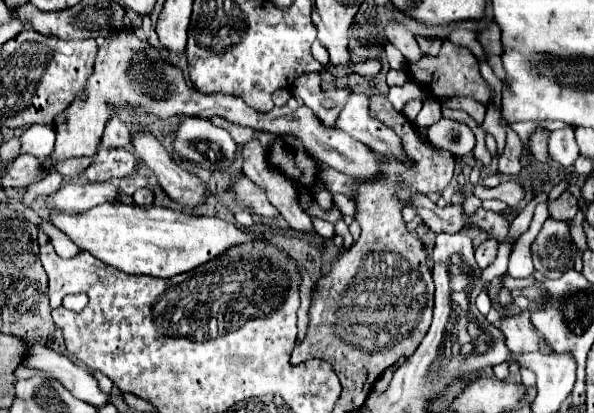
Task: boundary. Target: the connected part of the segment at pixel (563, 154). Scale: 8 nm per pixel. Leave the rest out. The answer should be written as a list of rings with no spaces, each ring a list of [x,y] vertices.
[[[562,128],[562,130],[554,130],[550,134],[550,142],[548,142],[548,152],[552,156],[552,160],[560,162],[562,166],[572,166],[574,160],[578,158],[578,144],[574,140],[574,128]]]

